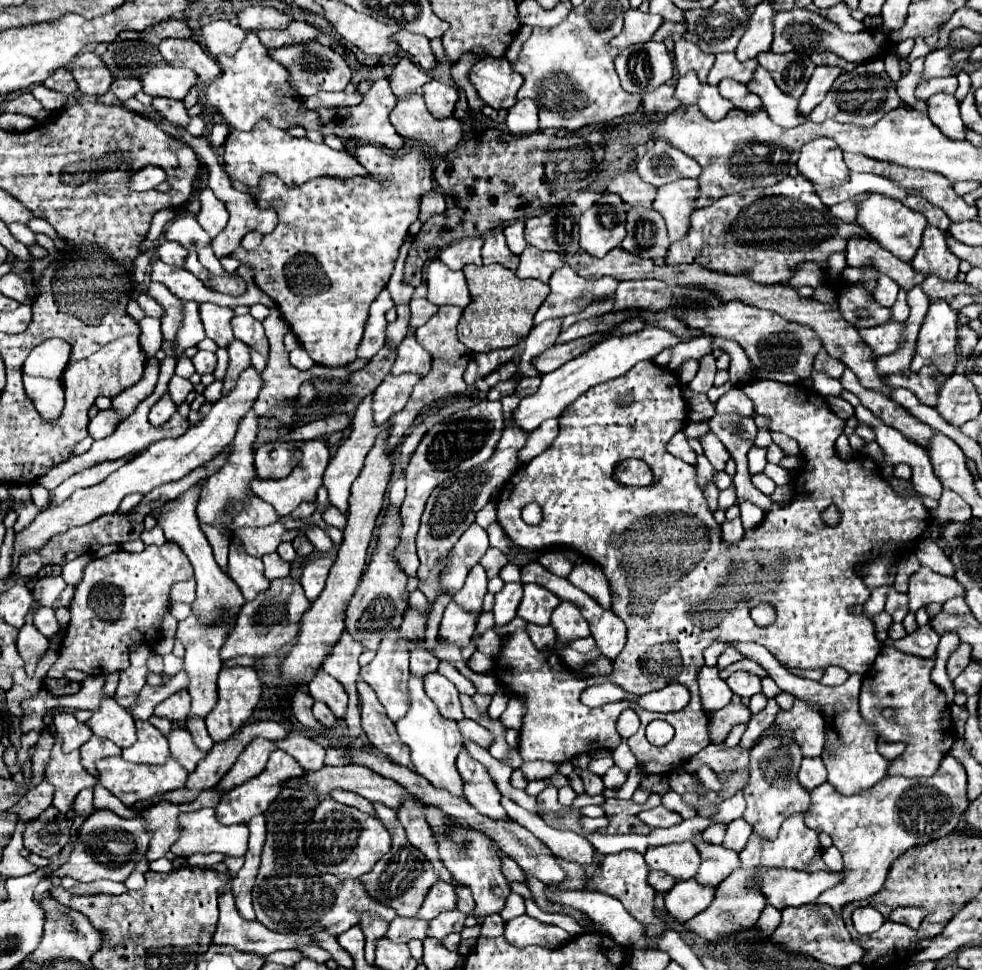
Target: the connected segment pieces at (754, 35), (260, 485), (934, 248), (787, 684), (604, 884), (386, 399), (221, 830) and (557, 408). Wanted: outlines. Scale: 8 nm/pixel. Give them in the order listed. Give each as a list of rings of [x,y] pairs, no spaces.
[[[763,1],[751,11],[751,21],[747,25],[745,35],[739,41],[737,51],[735,51],[739,61],[755,59],[761,51],[771,51],[771,43],[773,43],[773,15],[775,13],[777,11],[773,9],[771,1]]]
[[[311,439],[311,441],[299,441],[299,449],[303,451],[303,459],[297,463],[297,467],[293,469],[293,473],[285,479],[279,481],[265,481],[255,477],[253,479],[253,487],[251,491],[261,497],[263,501],[271,503],[277,511],[277,515],[289,515],[295,507],[299,507],[301,503],[315,503],[317,497],[317,489],[323,485],[323,471],[329,463],[329,449],[327,443],[323,439]]]
[[[925,227],[923,243],[919,247],[911,264],[916,271],[925,275],[936,274],[946,281],[955,281],[959,274],[959,259],[955,257],[945,243],[945,231],[937,227]]]
[[[737,641],[731,643],[737,651],[741,651],[741,655],[757,661],[767,675],[779,685],[781,691],[791,693],[797,699],[805,699],[813,705],[819,705],[825,709],[825,723],[827,723],[827,743],[823,749],[823,763],[827,767],[827,781],[841,793],[841,795],[861,795],[865,791],[869,791],[875,783],[879,783],[889,769],[889,759],[885,759],[879,751],[877,751],[877,737],[873,735],[873,731],[867,727],[867,723],[863,721],[863,717],[859,715],[859,689],[861,689],[861,681],[863,675],[851,675],[843,685],[837,687],[827,687],[821,685],[817,681],[809,681],[809,679],[801,679],[793,673],[789,673],[787,667],[783,667],[763,645],[753,643],[753,641]]]
[[[621,851],[615,855],[605,855],[605,859],[599,863],[597,873],[593,873],[585,879],[585,889],[587,891],[601,891],[605,895],[619,899],[625,905],[625,909],[645,927],[645,935],[657,937],[665,929],[669,929],[669,925],[667,925],[667,921],[663,921],[655,913],[655,891],[653,891],[653,887],[649,887],[647,877],[649,877],[649,865],[645,863],[641,853]]]
[[[403,373],[403,375],[387,375],[383,379],[383,383],[375,389],[375,395],[373,395],[373,411],[375,411],[375,423],[385,423],[389,421],[389,417],[393,417],[395,413],[399,413],[413,387],[419,383],[419,375],[413,375],[413,373]]]
[[[199,809],[193,813],[181,813],[181,837],[179,841],[171,847],[171,851],[177,857],[189,857],[193,853],[223,853],[231,857],[243,857],[247,851],[247,839],[249,839],[249,829],[243,823],[235,825],[223,825],[217,823],[217,815],[213,809]]]
[[[645,327],[641,333],[635,333],[635,335],[627,335],[627,337],[609,337],[605,341],[601,341],[599,345],[591,347],[587,353],[579,355],[577,359],[571,359],[567,361],[565,365],[561,365],[559,369],[555,369],[553,373],[545,373],[541,377],[541,385],[539,385],[539,391],[535,395],[529,395],[525,399],[521,399],[519,407],[515,409],[513,413],[513,419],[515,423],[525,429],[525,431],[533,431],[537,429],[545,419],[551,419],[551,417],[559,417],[561,411],[571,405],[581,393],[585,393],[589,387],[593,385],[599,385],[599,383],[605,383],[605,381],[611,381],[619,375],[625,375],[635,363],[639,361],[647,361],[647,359],[653,359],[657,353],[661,353],[663,349],[667,347],[673,347],[675,343],[681,343],[681,341],[687,341],[687,339],[681,339],[681,337],[675,337],[673,333],[667,333],[659,327]]]

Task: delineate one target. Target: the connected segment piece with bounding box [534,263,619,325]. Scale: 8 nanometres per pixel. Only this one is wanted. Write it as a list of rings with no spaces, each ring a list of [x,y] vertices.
[[[565,263],[559,271],[551,275],[549,279],[551,293],[535,314],[534,325],[539,325],[547,319],[581,313],[589,303],[611,297],[617,285],[619,281],[609,277],[595,281],[583,279]]]

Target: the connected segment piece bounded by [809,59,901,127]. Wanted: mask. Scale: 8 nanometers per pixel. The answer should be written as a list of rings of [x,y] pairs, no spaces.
[[[875,59],[869,63],[863,63],[861,67],[855,67],[853,71],[845,71],[835,81],[835,85],[831,87],[827,97],[809,113],[809,119],[813,123],[821,123],[825,119],[835,119],[841,123],[857,123],[857,125],[869,127],[869,125],[877,123],[885,113],[897,109],[899,105],[901,105],[901,99],[895,93],[893,81],[885,73],[883,59]]]

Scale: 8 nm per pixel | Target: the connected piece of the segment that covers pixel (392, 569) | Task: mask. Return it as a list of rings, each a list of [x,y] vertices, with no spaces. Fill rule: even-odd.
[[[389,505],[383,515],[383,523],[379,527],[379,537],[377,537],[377,545],[375,545],[373,557],[371,557],[371,563],[367,565],[367,569],[359,581],[359,587],[347,607],[347,617],[345,617],[347,631],[359,643],[363,643],[363,647],[369,647],[369,649],[377,649],[381,639],[385,637],[385,633],[389,629],[401,625],[403,613],[407,609],[407,593],[405,593],[407,575],[405,575],[405,571],[401,571],[397,559],[393,559],[393,551],[397,549],[397,543],[401,541],[399,533],[401,533],[399,509]]]

